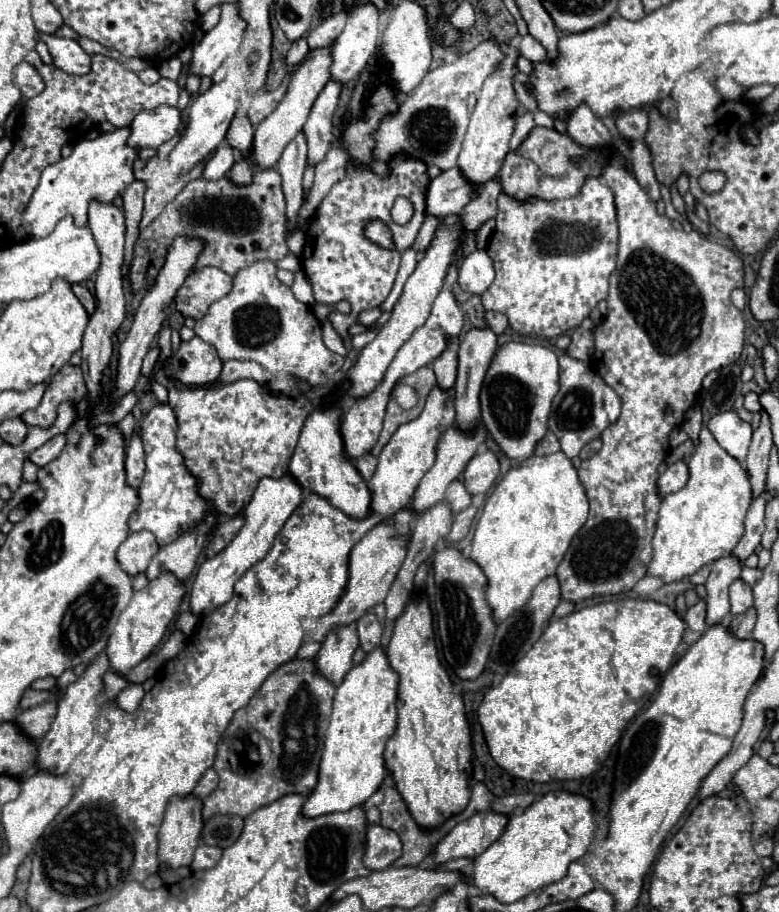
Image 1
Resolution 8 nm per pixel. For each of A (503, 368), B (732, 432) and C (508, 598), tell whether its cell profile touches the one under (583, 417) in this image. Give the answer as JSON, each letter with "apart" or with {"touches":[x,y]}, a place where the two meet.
{"A":{"touches":[555,394]},"B":"apart","C":{"touches":[565,454]}}

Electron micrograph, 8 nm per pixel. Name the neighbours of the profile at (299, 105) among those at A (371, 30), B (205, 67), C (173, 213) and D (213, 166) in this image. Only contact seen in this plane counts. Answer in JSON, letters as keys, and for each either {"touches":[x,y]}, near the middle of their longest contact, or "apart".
{"A":{"touches":[330,63]},"B":"apart","C":{"touches":[251,178]},"D":{"touches":[230,168]}}

